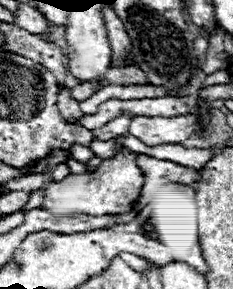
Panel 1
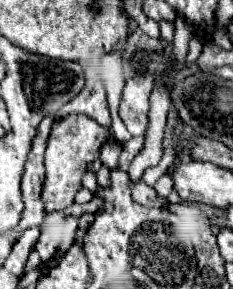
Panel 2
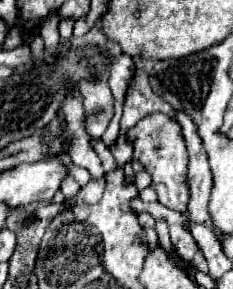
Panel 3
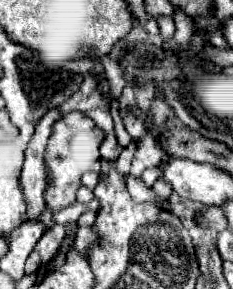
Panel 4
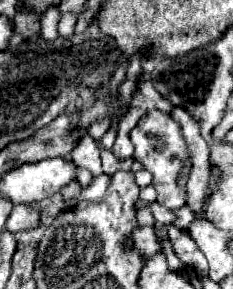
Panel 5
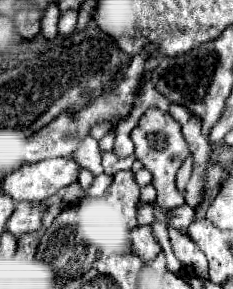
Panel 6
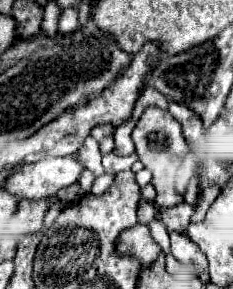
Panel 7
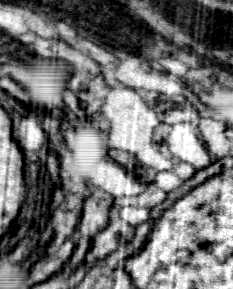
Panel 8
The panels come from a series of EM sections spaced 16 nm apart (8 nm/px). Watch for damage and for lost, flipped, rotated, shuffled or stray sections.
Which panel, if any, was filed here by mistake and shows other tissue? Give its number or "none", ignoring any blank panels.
8

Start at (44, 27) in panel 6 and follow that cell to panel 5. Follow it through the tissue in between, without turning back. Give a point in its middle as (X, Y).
(49, 22)

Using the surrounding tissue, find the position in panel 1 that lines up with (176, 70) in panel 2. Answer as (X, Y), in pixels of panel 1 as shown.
(197, 93)

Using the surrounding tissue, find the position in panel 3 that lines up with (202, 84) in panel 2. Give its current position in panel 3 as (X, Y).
(30, 84)

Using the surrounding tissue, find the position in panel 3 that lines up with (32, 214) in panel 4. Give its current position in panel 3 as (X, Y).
(200, 214)

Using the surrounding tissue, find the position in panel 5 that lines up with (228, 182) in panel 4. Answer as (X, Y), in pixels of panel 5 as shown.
(4, 182)

